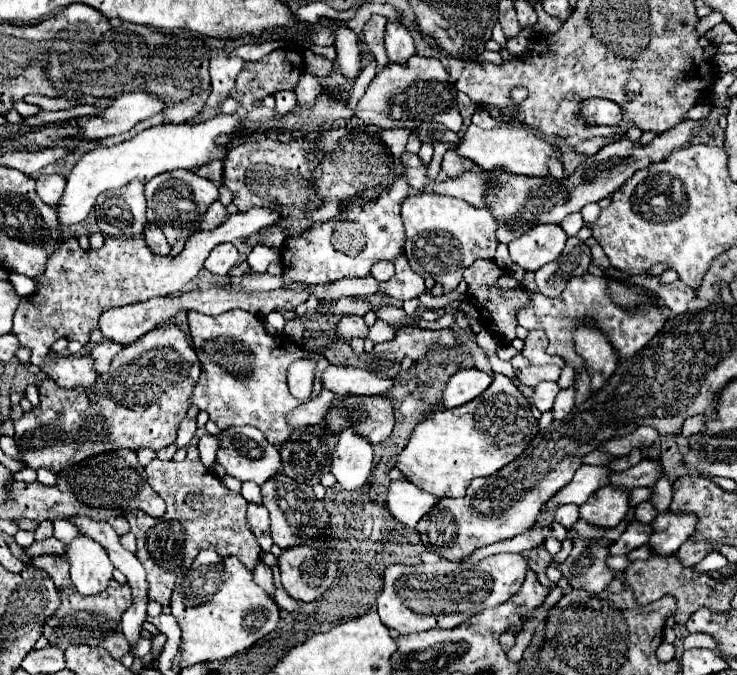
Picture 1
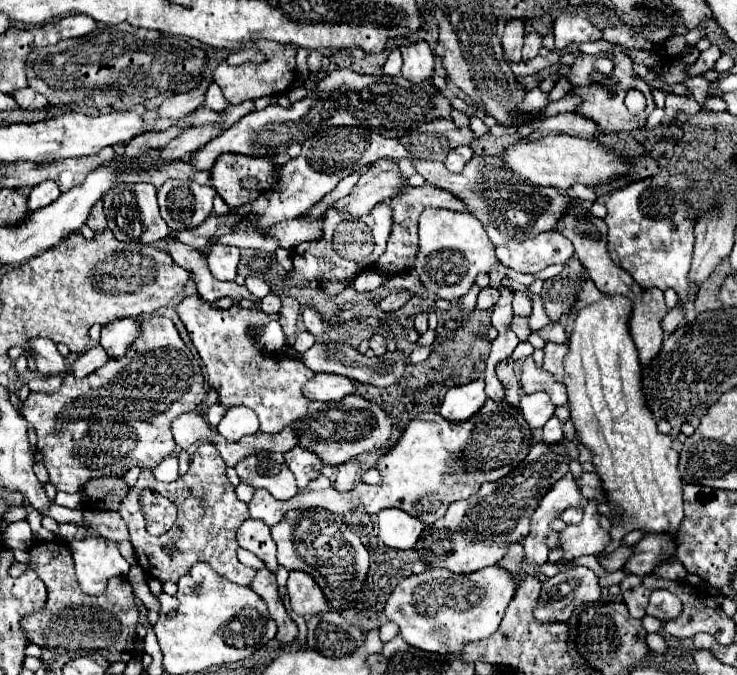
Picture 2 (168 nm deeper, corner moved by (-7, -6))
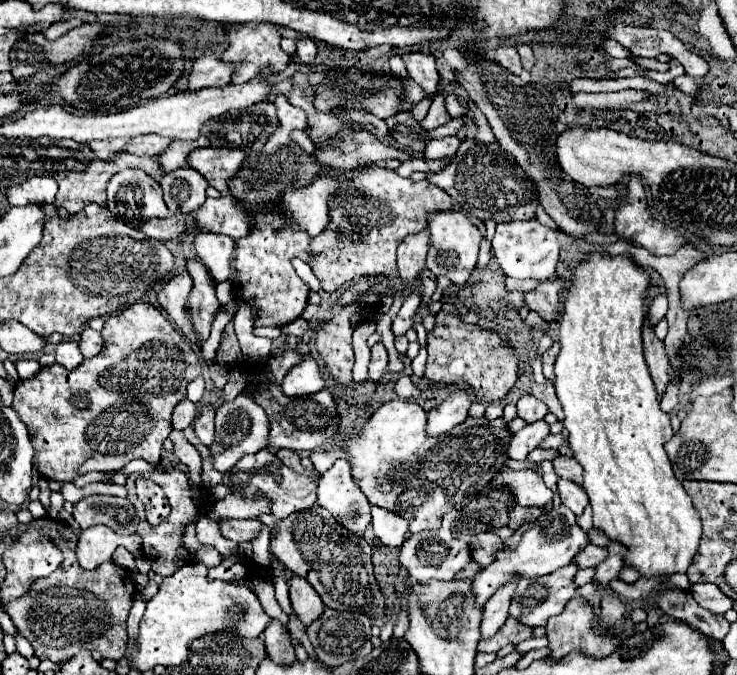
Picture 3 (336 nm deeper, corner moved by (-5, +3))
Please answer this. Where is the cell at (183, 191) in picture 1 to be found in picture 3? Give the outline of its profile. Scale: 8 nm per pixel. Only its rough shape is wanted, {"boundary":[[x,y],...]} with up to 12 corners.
{"boundary":[[191,167],[159,183],[173,213],[191,213],[207,199],[207,181]]}

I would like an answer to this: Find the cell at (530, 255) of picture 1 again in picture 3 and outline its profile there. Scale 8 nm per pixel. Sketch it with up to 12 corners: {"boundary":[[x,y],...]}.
{"boundary":[[537,219],[497,223],[491,243],[507,277],[547,281],[557,231]]}

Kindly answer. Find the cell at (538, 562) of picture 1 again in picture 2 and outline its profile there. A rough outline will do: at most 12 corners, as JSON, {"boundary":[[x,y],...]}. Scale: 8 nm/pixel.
{"boundary":[[509,546],[499,566],[517,574],[521,570],[523,546]]}

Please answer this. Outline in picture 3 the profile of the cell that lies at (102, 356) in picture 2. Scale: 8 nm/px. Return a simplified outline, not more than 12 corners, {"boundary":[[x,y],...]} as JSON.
{"boundary":[[75,341],[59,343],[55,359],[65,369],[83,361]]}

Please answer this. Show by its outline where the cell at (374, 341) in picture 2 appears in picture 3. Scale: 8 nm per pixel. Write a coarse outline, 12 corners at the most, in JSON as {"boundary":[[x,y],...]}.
{"boundary":[[383,343],[371,347],[369,381],[379,383],[387,369]]}

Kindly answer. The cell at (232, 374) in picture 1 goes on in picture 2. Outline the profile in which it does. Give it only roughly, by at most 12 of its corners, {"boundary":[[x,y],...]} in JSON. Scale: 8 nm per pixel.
{"boundary":[[187,296],[183,320],[219,404],[275,434],[303,418],[315,372],[257,350],[277,314]]}

